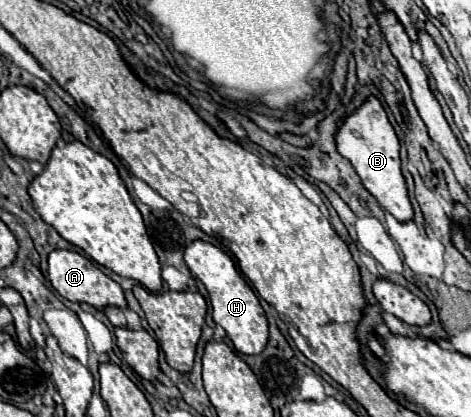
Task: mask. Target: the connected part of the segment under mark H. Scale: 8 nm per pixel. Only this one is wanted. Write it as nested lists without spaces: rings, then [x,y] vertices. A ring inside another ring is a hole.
[[[195,240],[185,250],[185,262],[187,262],[191,274],[197,276],[205,284],[205,288],[209,292],[209,302],[213,308],[213,312],[211,312],[213,320],[217,326],[225,328],[235,350],[241,354],[261,354],[269,340],[269,324],[267,324],[265,312],[259,304],[259,298],[255,296],[251,286],[245,282],[245,278],[239,274],[233,258],[215,244]]]

